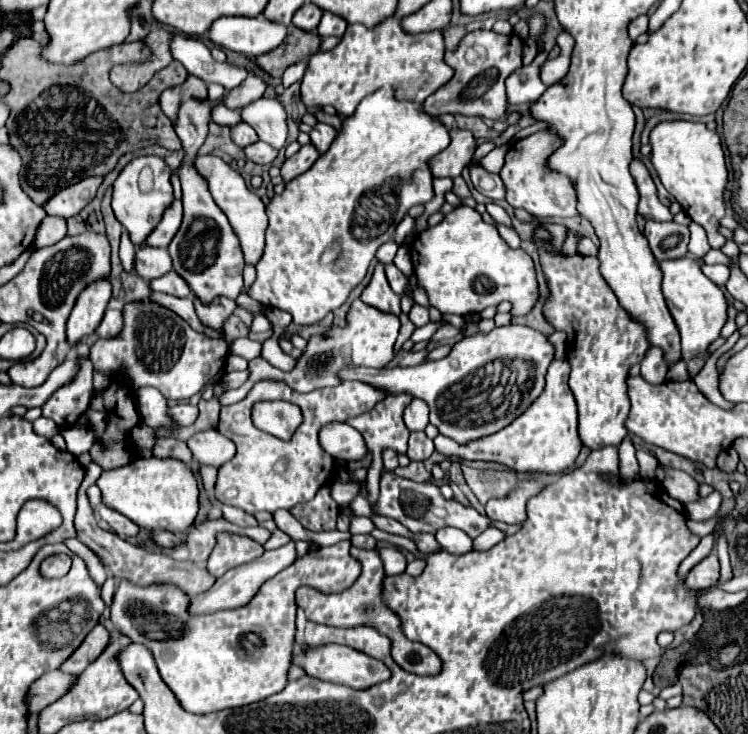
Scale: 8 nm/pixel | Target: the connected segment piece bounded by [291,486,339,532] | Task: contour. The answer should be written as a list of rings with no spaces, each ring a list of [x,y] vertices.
[[[323,486],[317,496],[307,502],[307,504],[297,504],[291,514],[307,528],[313,532],[325,532],[325,530],[335,530],[335,520],[337,520],[337,502],[329,496],[329,486]]]

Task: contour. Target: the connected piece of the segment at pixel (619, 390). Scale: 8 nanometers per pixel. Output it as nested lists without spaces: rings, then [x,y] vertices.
[[[543,224],[551,234],[555,244],[555,252],[549,254],[545,250],[539,250],[539,262],[543,268],[543,274],[547,278],[549,286],[549,298],[543,306],[543,316],[545,320],[555,328],[567,332],[567,358],[571,362],[571,376],[569,376],[569,388],[577,400],[579,408],[579,438],[581,444],[595,450],[601,446],[619,446],[621,440],[625,438],[625,418],[629,414],[629,396],[627,396],[627,376],[629,368],[633,364],[639,364],[649,348],[649,340],[645,334],[645,326],[637,322],[635,318],[629,318],[629,312],[617,302],[617,296],[613,290],[609,290],[609,284],[605,278],[601,278],[599,272],[599,262],[593,256],[565,256],[561,252],[561,244],[565,240],[567,228],[559,224]]]

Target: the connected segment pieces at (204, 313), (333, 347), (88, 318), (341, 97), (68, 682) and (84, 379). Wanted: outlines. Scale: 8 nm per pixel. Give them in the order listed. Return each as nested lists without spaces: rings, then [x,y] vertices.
[[[193,296],[193,302],[195,302],[195,310],[197,310],[197,316],[199,320],[203,322],[205,328],[211,328],[219,334],[223,334],[223,324],[227,322],[227,318],[233,314],[233,310],[237,308],[237,304],[229,298],[217,298],[215,302],[211,302],[209,306],[203,306],[195,296]]]
[[[355,300],[347,312],[347,326],[343,330],[327,330],[325,334],[315,334],[309,338],[307,348],[301,352],[297,358],[297,364],[291,372],[283,372],[275,366],[271,366],[263,358],[253,358],[249,360],[249,378],[247,382],[237,388],[229,390],[219,398],[221,406],[231,406],[239,400],[245,398],[245,394],[253,388],[253,384],[261,378],[273,378],[273,380],[283,380],[285,384],[291,386],[295,392],[313,392],[319,388],[327,386],[339,386],[343,380],[339,378],[339,370],[349,368],[349,366],[369,366],[369,368],[385,368],[393,360],[393,346],[399,334],[399,318],[393,314],[383,314],[377,308],[371,308],[363,304],[361,300]]]
[[[97,280],[81,292],[81,296],[67,320],[67,340],[69,340],[71,348],[75,348],[85,336],[89,336],[97,330],[97,326],[101,324],[101,318],[105,314],[109,298],[111,298],[109,280]]]
[[[395,18],[385,20],[377,28],[349,26],[343,40],[329,52],[317,52],[307,64],[301,80],[301,100],[311,106],[333,106],[341,116],[353,116],[357,104],[375,90],[389,86],[401,90],[401,102],[413,102],[417,108],[427,96],[437,92],[453,78],[453,68],[443,60],[445,46],[439,30],[425,34],[409,34]]]
[[[61,670],[43,674],[29,690],[29,712],[39,714],[45,706],[57,702],[57,698],[63,698],[75,680],[77,676]]]
[[[81,358],[81,372],[79,376],[59,388],[45,404],[43,404],[43,416],[51,418],[59,428],[71,428],[75,426],[77,418],[87,410],[89,400],[93,396],[93,364],[85,358]]]

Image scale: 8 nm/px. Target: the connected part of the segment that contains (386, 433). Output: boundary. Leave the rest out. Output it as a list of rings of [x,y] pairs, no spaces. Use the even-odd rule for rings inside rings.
[[[395,394],[395,396],[389,396],[389,398],[385,398],[383,402],[379,402],[373,410],[369,410],[369,412],[365,412],[365,414],[359,414],[357,418],[349,418],[347,420],[349,426],[353,426],[355,430],[359,430],[363,438],[365,438],[369,450],[371,450],[372,464],[367,472],[366,485],[368,491],[366,499],[370,504],[375,504],[379,497],[379,480],[381,470],[384,469],[381,452],[383,452],[385,448],[393,448],[393,450],[397,450],[399,454],[405,454],[405,452],[407,452],[409,430],[407,430],[407,426],[405,426],[405,422],[403,422],[403,410],[405,410],[405,406],[407,406],[411,400],[413,400],[411,394]]]

